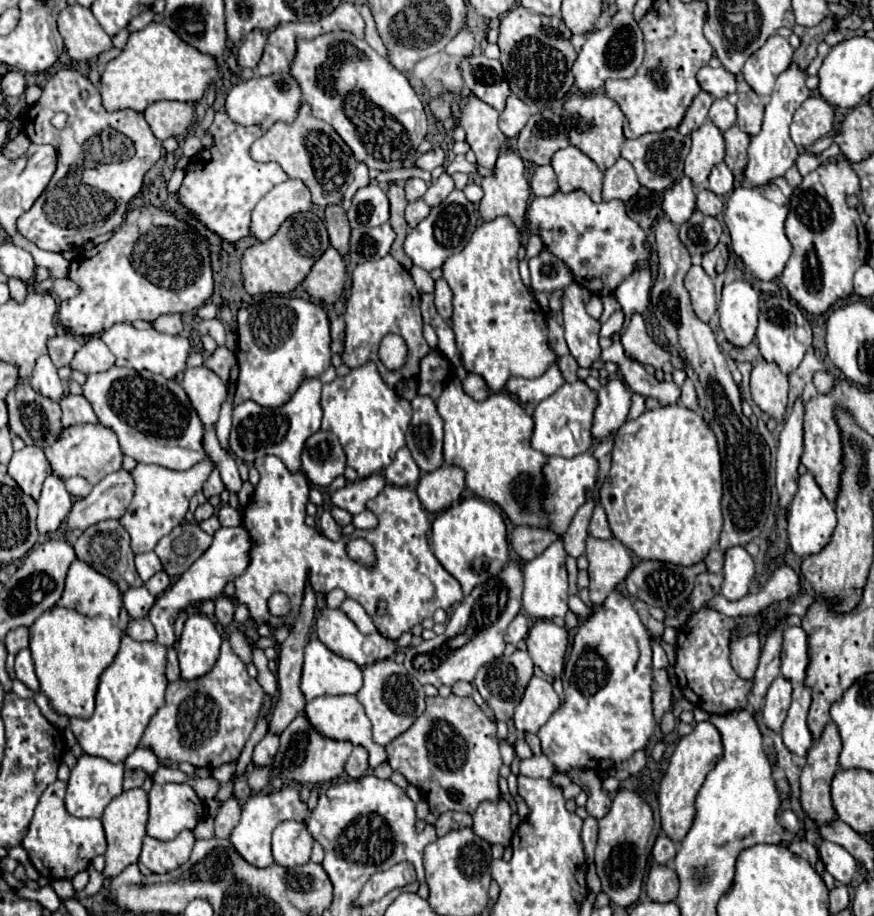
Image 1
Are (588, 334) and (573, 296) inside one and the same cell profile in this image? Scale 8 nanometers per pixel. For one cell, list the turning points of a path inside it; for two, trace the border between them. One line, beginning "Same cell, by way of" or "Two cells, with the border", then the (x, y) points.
Same cell, by way of (584, 324)

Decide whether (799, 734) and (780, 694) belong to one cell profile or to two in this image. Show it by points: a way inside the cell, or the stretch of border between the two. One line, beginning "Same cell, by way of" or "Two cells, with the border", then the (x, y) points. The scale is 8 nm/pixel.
Two cells, with the border (781, 734), (784, 721), (787, 717), (788, 709), (791, 705), (793, 686)

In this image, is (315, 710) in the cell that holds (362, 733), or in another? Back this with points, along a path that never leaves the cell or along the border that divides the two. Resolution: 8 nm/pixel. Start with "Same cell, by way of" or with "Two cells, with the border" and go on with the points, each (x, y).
Same cell, by way of (342, 732)

